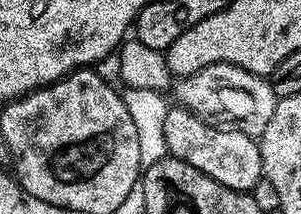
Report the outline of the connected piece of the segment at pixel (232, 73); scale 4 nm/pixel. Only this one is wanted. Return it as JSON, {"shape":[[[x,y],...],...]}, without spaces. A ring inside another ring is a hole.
{"shape":[[[208,64],[208,68],[200,68],[187,78],[179,78],[173,83],[172,93],[179,107],[190,110],[198,118],[203,118],[216,126],[227,130],[244,132],[249,138],[257,139],[268,128],[268,120],[272,120],[272,112],[276,108],[278,99],[274,97],[274,90],[263,75],[253,74],[244,68],[236,68],[236,64]]]}

